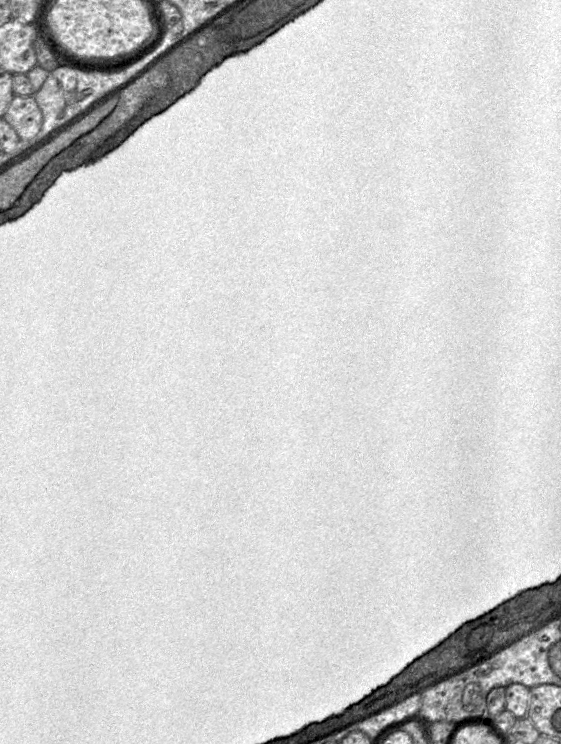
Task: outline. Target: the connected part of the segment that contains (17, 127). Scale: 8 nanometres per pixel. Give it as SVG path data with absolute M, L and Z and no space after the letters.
M14 95L3 119L14 129L20 140L33 140L42 125L42 113L34 96Z

